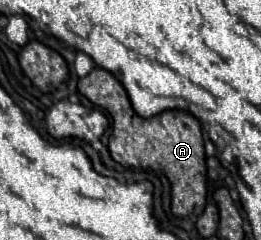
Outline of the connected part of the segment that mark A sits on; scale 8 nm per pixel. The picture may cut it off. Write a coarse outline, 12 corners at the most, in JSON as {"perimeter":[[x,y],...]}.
{"perimeter":[[103,68],[79,92],[113,118],[109,152],[161,170],[173,214],[203,214],[201,122],[187,110],[141,118]]}

